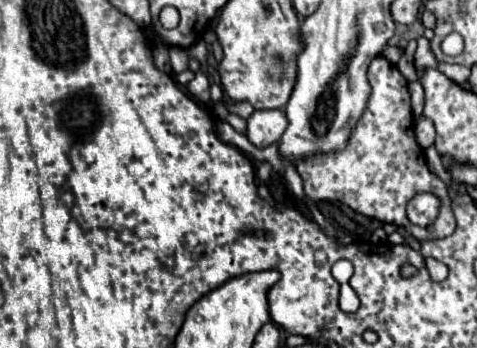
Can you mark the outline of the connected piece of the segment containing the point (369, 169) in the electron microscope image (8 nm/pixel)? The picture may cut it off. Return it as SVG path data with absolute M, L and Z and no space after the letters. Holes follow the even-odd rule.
M376 56L368 68L368 80L372 86L368 108L356 124L348 146L342 152L312 156L296 164L296 170L304 180L304 192L308 200L342 202L358 214L406 228L420 242L450 236L456 228L456 218L450 208L450 194L446 184L430 172L424 150L416 142L406 78L384 56ZM422 192L430 192L440 198L438 218L430 226L416 226L406 216L408 202Z

